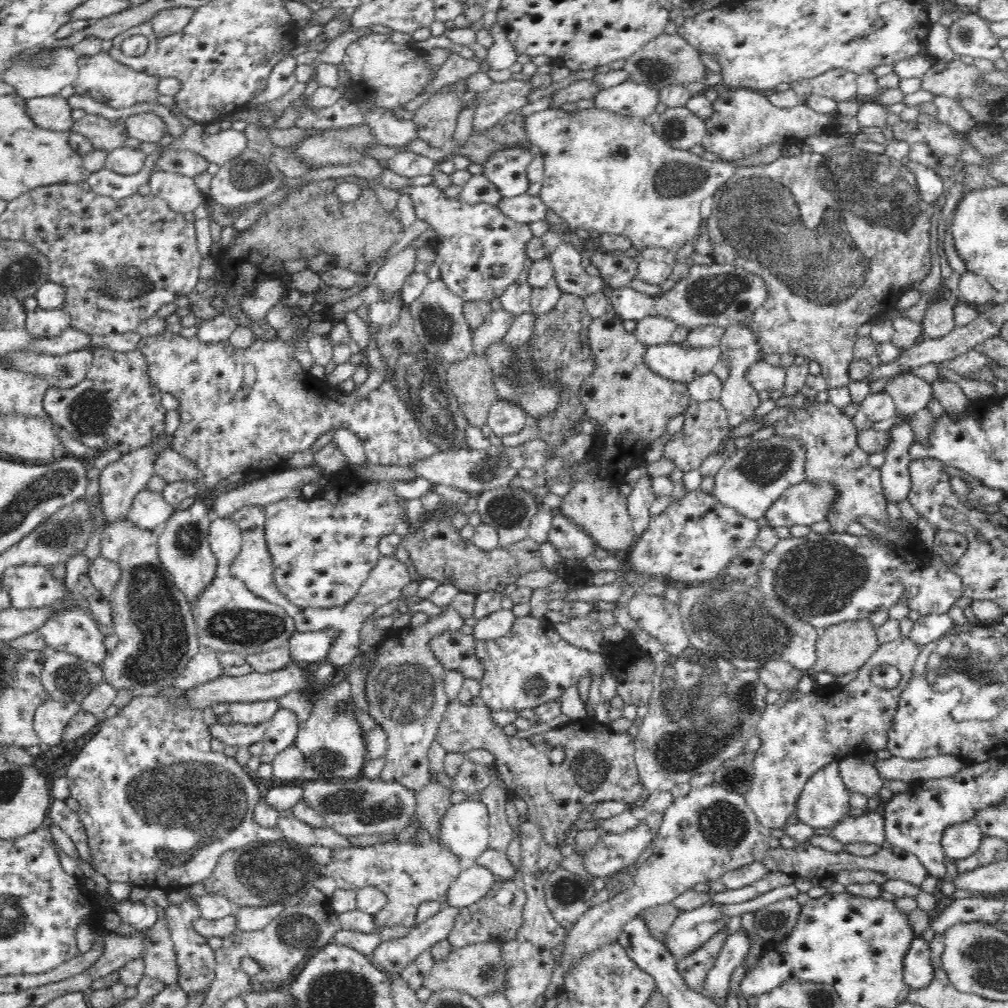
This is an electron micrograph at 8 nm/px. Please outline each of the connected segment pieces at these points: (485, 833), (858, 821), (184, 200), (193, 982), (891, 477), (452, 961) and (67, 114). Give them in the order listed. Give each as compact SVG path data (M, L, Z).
M466 799L461 803L453 804L444 813L444 818L440 820L440 830L438 830L440 831L439 841L466 865L476 865L478 858L490 848L488 825L487 806L481 800Z
M868 812L859 817L845 817L834 827L831 836L843 845L862 842L884 848L886 846L884 815Z
M158 171L149 182L151 193L165 200L170 208L183 215L194 212L207 198L200 192L192 177L183 174Z
M157 888L150 889L149 896L154 902L160 903L165 907L165 916L171 928L172 942L174 943L174 952L176 953L179 974L177 978L181 990L186 992L190 997L197 993L204 993L205 1000L211 985L215 978L214 967L216 966L215 950L210 947L205 938L200 938L199 934L194 932L192 922L201 916L200 907L197 905L198 897L194 898L186 894L186 900L179 905L166 905L166 892Z
M910 417L898 420L889 430L890 444L884 450L885 461L880 469L886 502L896 506L908 498L912 486L909 464L910 449L918 440Z
M496 941L478 942L454 949L445 959L435 961L434 966L424 979L426 988L432 992L448 988L460 993L470 994L480 1000L488 994L503 994L506 991L507 973L509 966L502 961L501 944Z
M61 95L26 100L27 113L44 130L66 131L72 128L72 107Z

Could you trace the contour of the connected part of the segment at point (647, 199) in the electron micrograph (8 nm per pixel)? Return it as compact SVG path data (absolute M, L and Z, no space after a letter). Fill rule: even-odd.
M550 107L547 110L528 115L525 118L525 129L527 135L533 144L541 148L541 154L544 165L544 176L542 177L542 188L539 196L544 201L544 204L564 221L566 229L577 231L579 229L587 231L596 231L600 235L610 234L612 236L625 236L630 240L631 246L640 251L644 251L646 247L675 247L678 252L687 243L693 244L700 236L700 227L702 219L708 221L708 210L711 210L712 195L718 190L729 178L734 176L736 166L731 161L708 161L702 156L692 153L690 150L682 150L675 146L670 146L653 129L653 121L649 121L640 117L622 116L618 113L602 110L592 107L588 109L577 108L574 112L568 112L562 109Z

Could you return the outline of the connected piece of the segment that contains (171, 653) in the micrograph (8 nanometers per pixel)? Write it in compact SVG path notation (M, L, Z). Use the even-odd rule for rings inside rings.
M128 519L113 520L101 533L100 557L116 562L121 570L121 578L116 588L107 598L111 605L115 634L118 644L114 652L105 656L101 662L105 681L118 692L124 690L131 698L141 696L153 697L162 693L170 693L174 689L174 681L186 668L190 660L199 653L199 638L190 602L187 596L175 585L174 577L162 566L159 559L159 536L164 530L160 525L156 530L142 530Z

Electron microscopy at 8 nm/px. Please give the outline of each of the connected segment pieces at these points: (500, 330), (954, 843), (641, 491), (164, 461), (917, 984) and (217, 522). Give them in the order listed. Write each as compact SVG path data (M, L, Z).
M501 310L492 311L485 321L473 332L473 349L476 355L482 355L486 349L498 342L503 342L508 329L514 322L515 315Z
M976 820L960 822L944 830L941 846L946 857L955 861L968 858L981 846L983 832Z
M642 477L632 487L631 494L627 496L628 513L632 519L634 532L640 536L645 530L648 530L651 520L650 508L657 495L652 488L650 479L646 479L646 477Z
M167 446L152 460L154 474L162 476L168 483L192 480L200 476L200 469L189 458L182 457L177 450Z
M918 936L913 940L909 953L904 957L904 980L910 989L921 990L929 986L933 975L929 942Z
M214 517L210 530L209 541L218 565L230 567L233 559L241 551L243 530L233 519Z

